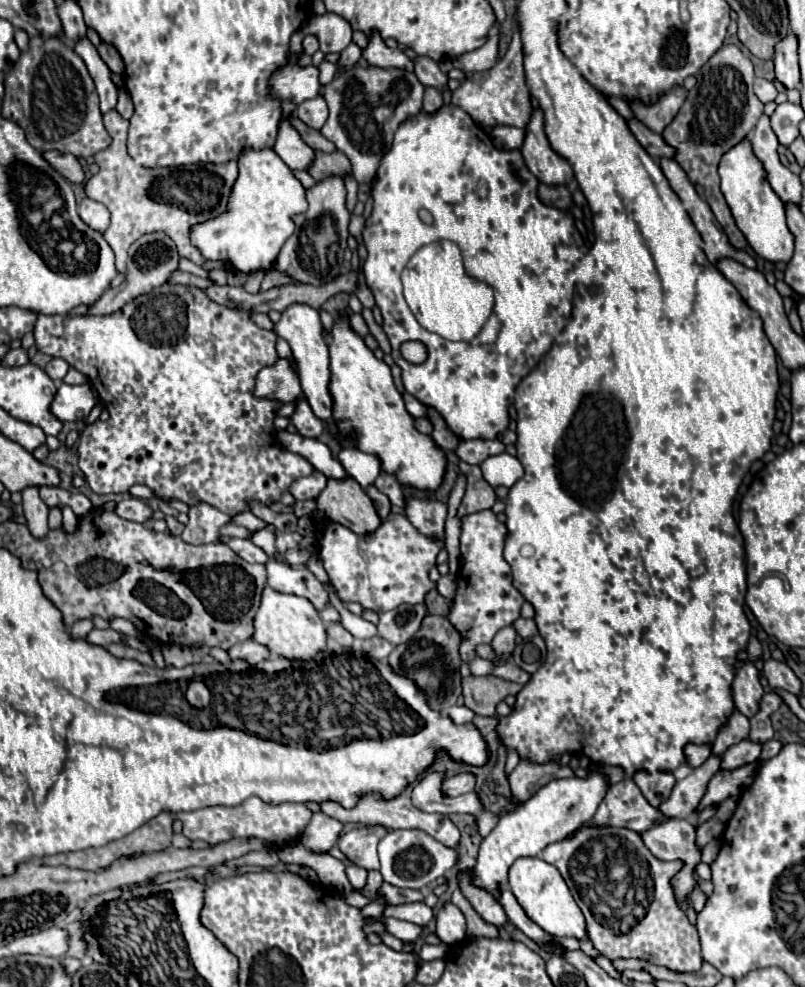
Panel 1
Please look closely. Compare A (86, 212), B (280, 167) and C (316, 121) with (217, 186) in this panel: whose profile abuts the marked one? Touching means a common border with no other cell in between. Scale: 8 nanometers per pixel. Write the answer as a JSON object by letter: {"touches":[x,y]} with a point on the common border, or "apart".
{"A":{"touches":[107,210]},"B":{"touches":[190,240]},"C":"apart"}

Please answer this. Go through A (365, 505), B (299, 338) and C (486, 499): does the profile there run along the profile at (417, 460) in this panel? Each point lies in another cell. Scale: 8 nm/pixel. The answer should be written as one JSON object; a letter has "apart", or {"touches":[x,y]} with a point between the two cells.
{"A":"apart","B":{"touches":[328,388]},"C":"apart"}

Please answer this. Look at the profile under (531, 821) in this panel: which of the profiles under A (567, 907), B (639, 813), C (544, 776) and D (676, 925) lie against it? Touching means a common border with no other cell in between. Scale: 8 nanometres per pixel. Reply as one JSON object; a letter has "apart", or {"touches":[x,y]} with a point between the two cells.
{"A":{"touches":[514,862]},"B":{"touches":[598,806]},"C":{"touches":[544,786]},"D":{"touches":[561,839]}}

